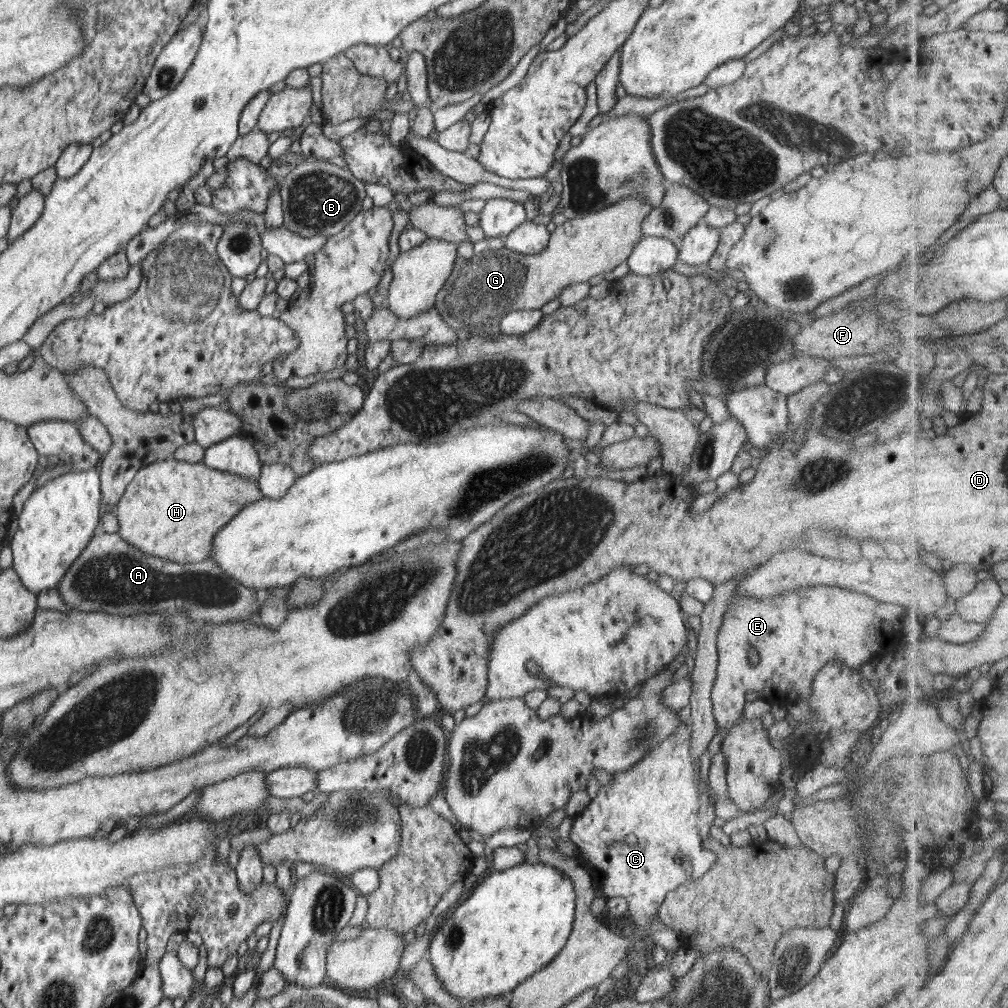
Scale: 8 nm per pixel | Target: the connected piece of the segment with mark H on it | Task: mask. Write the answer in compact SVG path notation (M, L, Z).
M168 459L137 470L114 508L119 534L144 554L178 564L197 563L211 556L212 540L247 504L263 494L256 479L214 470L200 463Z

